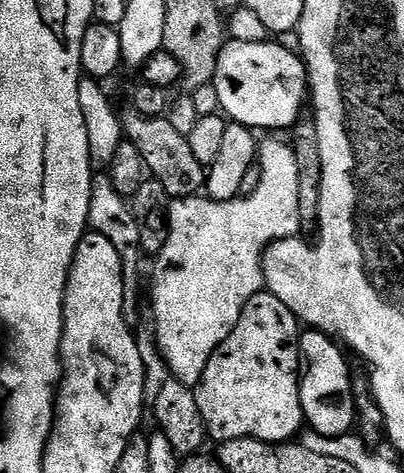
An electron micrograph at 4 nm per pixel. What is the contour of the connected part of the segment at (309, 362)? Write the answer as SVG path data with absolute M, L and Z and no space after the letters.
M302 331L301 409L305 415L304 423L324 436L344 436L355 428L357 404L353 401L354 377L349 376L349 364L344 355L342 345L326 332Z

